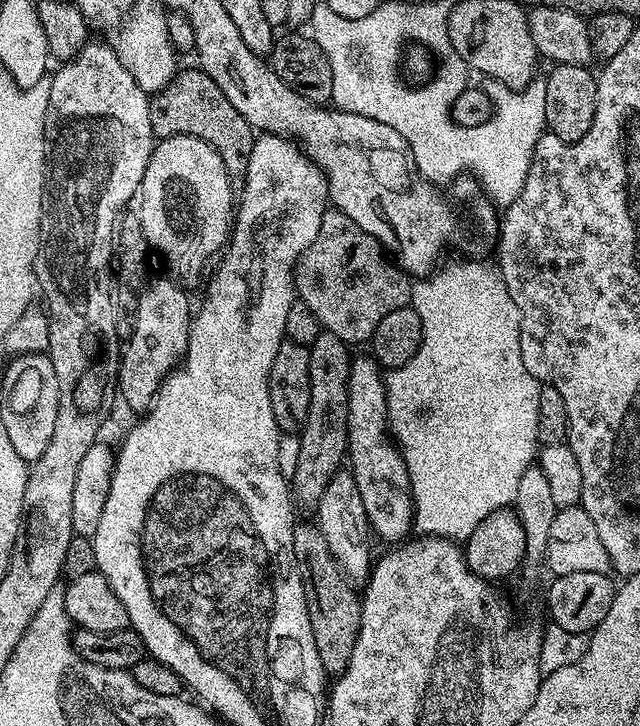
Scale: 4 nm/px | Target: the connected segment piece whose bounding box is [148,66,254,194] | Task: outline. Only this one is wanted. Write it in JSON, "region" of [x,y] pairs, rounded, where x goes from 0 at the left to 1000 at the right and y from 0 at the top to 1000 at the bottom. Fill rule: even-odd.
{"region":[[[302,91],[289,96],[277,98],[275,106],[261,116],[252,127],[236,134],[231,150],[234,152],[234,174],[238,186],[244,190],[258,187],[309,187],[347,218],[347,223],[356,236],[359,256],[364,266],[381,263],[381,247],[384,234],[391,229],[391,207],[397,191],[397,179],[359,146],[359,135],[341,124],[341,118],[311,92]]]}

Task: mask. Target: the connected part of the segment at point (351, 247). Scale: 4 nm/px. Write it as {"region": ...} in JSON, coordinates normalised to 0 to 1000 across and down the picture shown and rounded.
{"region":[[[513,289],[508,291],[506,299],[503,300],[503,309],[497,311],[497,322],[491,328],[491,333],[484,333],[484,339],[478,339],[478,344],[469,353],[467,358],[463,360],[463,368],[459,371],[459,402],[466,409],[467,417],[484,421],[484,427],[494,434],[494,442],[500,445],[500,450],[505,456],[519,457],[528,466],[534,466],[539,474],[555,477],[555,474],[566,472],[567,468],[569,472],[580,470],[584,455],[591,449],[591,444],[594,444],[603,433],[609,433],[623,424],[639,423],[644,412],[644,391],[636,383],[639,384],[639,382],[614,362],[600,337],[595,336],[588,326],[581,325],[572,317],[566,317],[566,311],[555,309],[541,295],[534,295],[523,289]]]}

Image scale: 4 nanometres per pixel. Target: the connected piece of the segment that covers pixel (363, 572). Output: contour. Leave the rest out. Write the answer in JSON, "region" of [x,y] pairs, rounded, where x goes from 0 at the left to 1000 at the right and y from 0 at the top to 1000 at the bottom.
{"region":[[[533,647],[517,656],[509,664],[509,675],[503,675],[500,687],[491,696],[491,704],[494,704],[492,715],[497,718],[500,733],[509,741],[538,792],[550,802],[573,800],[584,775],[584,766],[575,762],[577,734],[572,731],[569,698],[548,649]]]}

